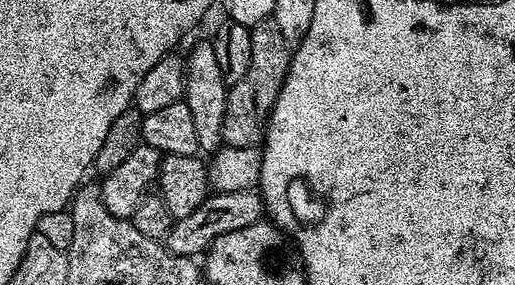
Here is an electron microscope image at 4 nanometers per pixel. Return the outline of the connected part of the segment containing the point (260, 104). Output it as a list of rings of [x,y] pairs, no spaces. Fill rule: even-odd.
[[[271,18],[261,20],[250,28],[252,38],[252,62],[248,62],[248,74],[240,82],[229,85],[226,93],[226,117],[222,142],[225,146],[259,147],[266,138],[266,124],[274,109],[276,98],[284,86],[284,78],[290,69],[292,45],[280,34],[280,26]]]

